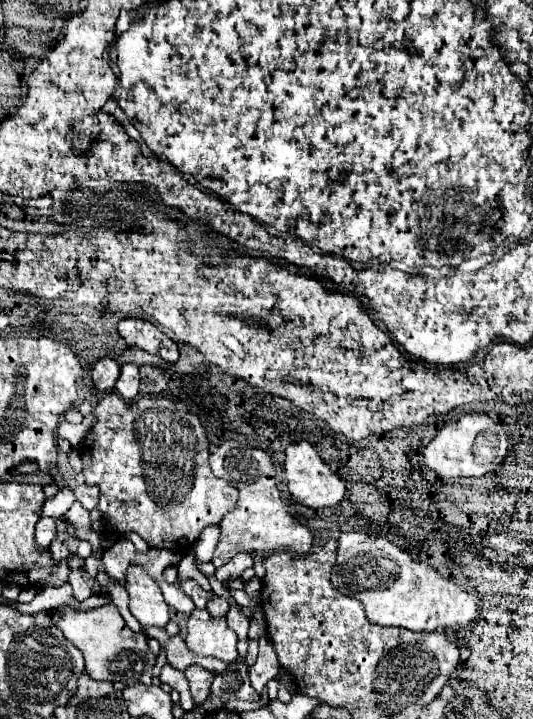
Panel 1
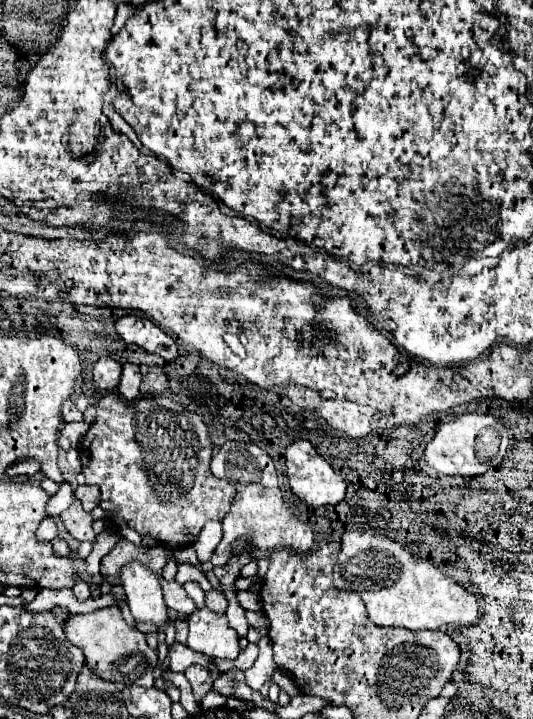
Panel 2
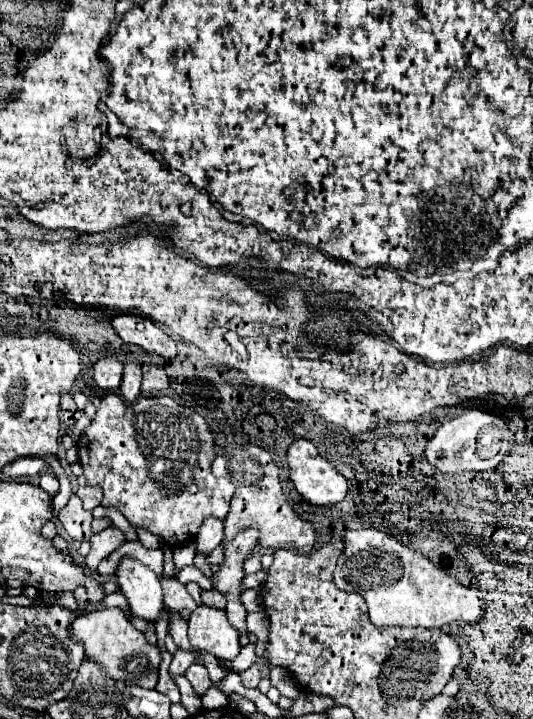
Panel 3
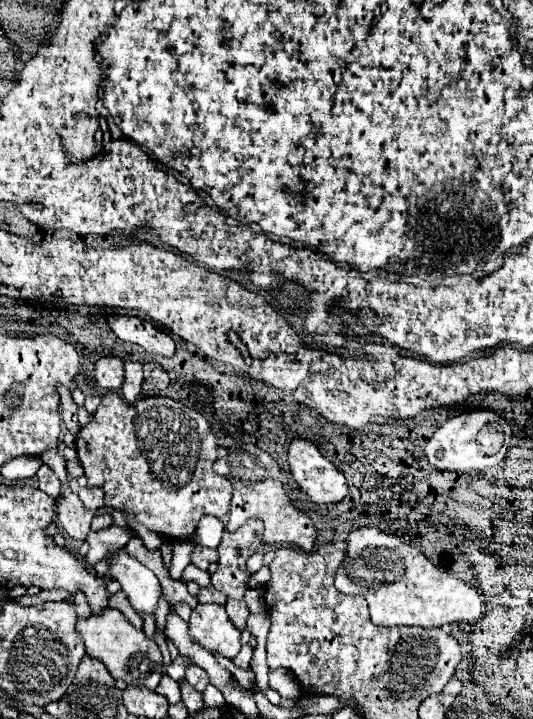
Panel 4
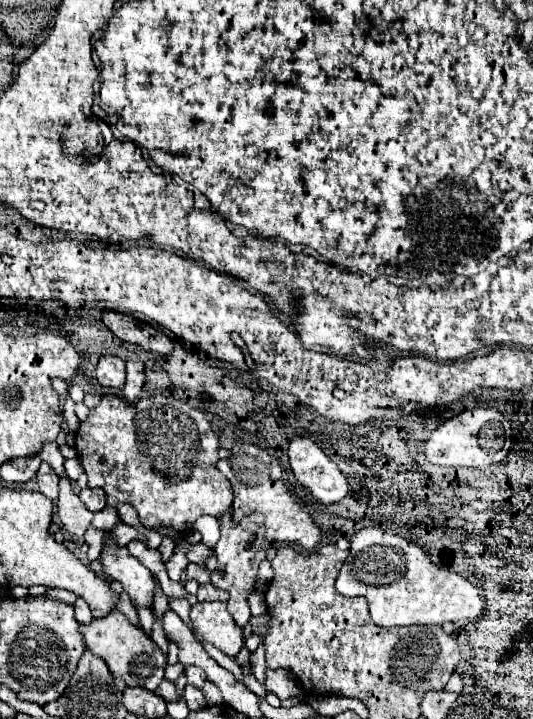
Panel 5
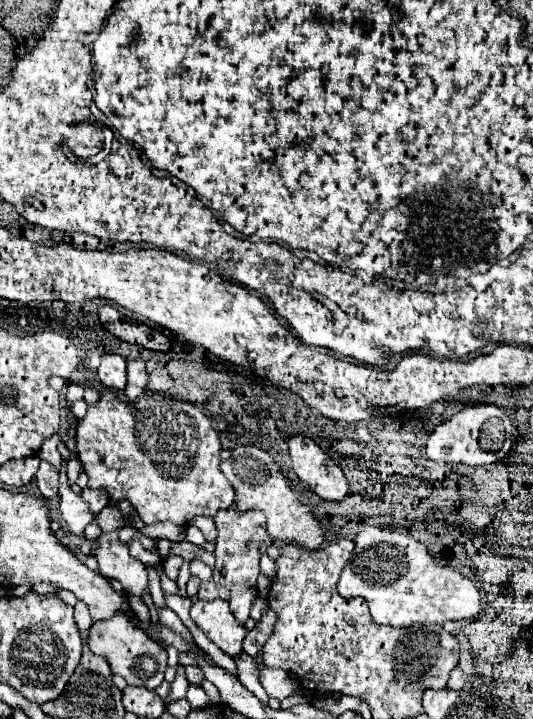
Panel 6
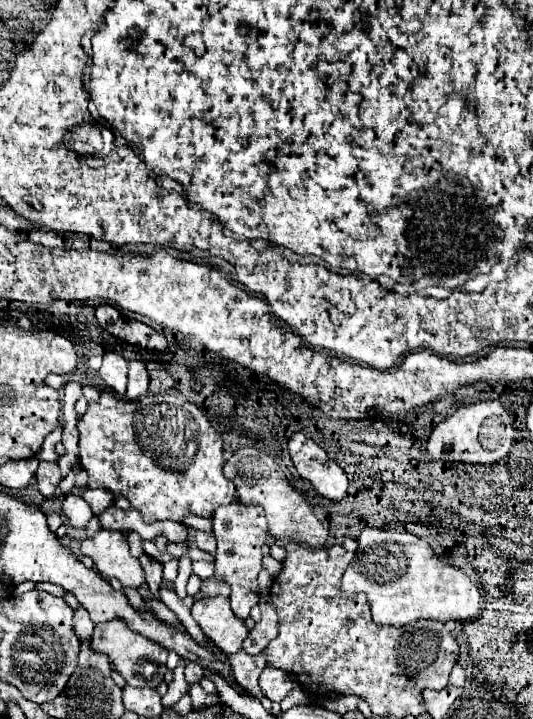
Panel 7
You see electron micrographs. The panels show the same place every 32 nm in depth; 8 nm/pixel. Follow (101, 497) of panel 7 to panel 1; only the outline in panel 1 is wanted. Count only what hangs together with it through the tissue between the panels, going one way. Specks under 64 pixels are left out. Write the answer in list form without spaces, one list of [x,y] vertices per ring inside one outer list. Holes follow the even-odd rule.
[[[76,486],[74,488],[74,494],[76,494],[76,498],[82,502],[82,506],[86,508],[86,510],[94,510],[96,508],[96,504],[98,504],[98,496],[100,496],[100,492],[98,492],[98,486]]]

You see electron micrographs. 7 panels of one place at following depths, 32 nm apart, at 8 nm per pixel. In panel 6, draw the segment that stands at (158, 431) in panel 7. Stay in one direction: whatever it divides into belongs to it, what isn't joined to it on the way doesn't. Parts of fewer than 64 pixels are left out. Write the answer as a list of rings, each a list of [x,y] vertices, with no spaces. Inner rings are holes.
[[[102,394],[94,406],[88,406],[86,416],[78,422],[78,458],[88,474],[88,488],[100,488],[110,494],[110,504],[128,500],[144,524],[170,520],[188,527],[194,516],[214,516],[218,510],[228,508],[234,502],[234,488],[220,470],[222,444],[210,420],[202,416],[202,410],[192,404],[188,394],[168,394],[154,402],[154,406],[142,406],[142,398],[136,402],[124,402],[118,394]],[[174,466],[190,466],[190,472],[172,476]]]

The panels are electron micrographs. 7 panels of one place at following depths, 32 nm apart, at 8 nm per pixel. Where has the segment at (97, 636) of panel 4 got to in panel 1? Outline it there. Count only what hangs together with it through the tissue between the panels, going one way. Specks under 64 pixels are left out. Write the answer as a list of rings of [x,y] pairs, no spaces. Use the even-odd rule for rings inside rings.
[[[114,604],[94,608],[90,612],[76,612],[70,606],[62,606],[54,610],[52,616],[54,616],[54,624],[62,628],[64,636],[76,648],[82,650],[86,660],[86,670],[94,680],[124,682],[126,686],[152,684],[152,668],[156,664],[156,656],[150,652],[146,636],[132,632]]]

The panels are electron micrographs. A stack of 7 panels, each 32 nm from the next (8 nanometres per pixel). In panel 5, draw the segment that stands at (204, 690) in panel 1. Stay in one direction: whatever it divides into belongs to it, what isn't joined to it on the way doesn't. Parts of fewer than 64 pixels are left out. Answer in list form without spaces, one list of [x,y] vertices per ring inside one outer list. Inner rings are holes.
[[[186,666],[186,678],[188,678],[188,684],[194,684],[198,688],[202,688],[206,682],[206,674],[198,666]]]

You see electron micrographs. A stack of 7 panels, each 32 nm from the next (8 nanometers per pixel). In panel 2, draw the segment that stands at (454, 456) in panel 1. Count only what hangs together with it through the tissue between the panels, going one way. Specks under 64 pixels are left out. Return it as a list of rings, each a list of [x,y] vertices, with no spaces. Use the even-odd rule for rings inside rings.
[[[466,412],[460,418],[446,422],[438,428],[436,436],[426,446],[426,462],[438,470],[438,476],[478,476],[482,472],[494,472],[506,452],[510,452],[510,428],[488,412]]]

